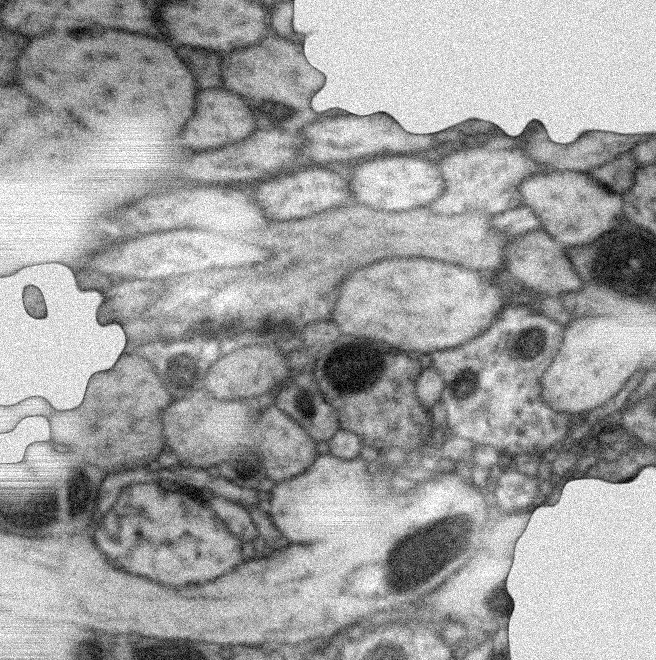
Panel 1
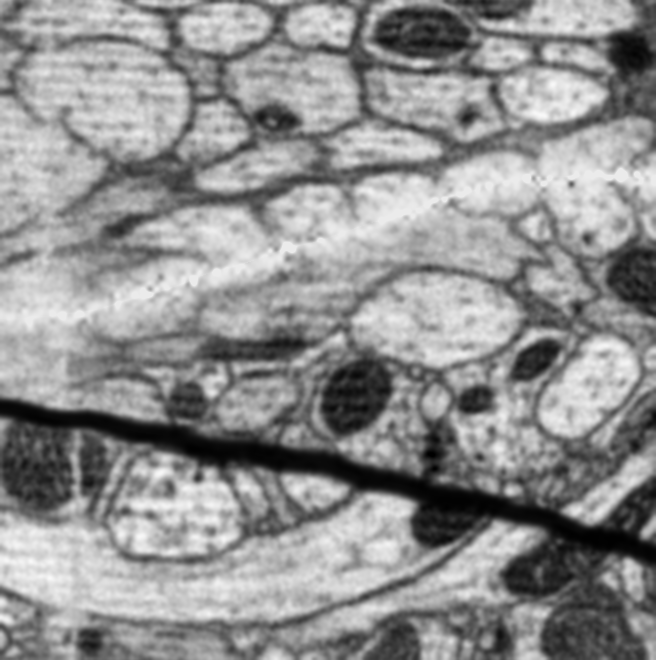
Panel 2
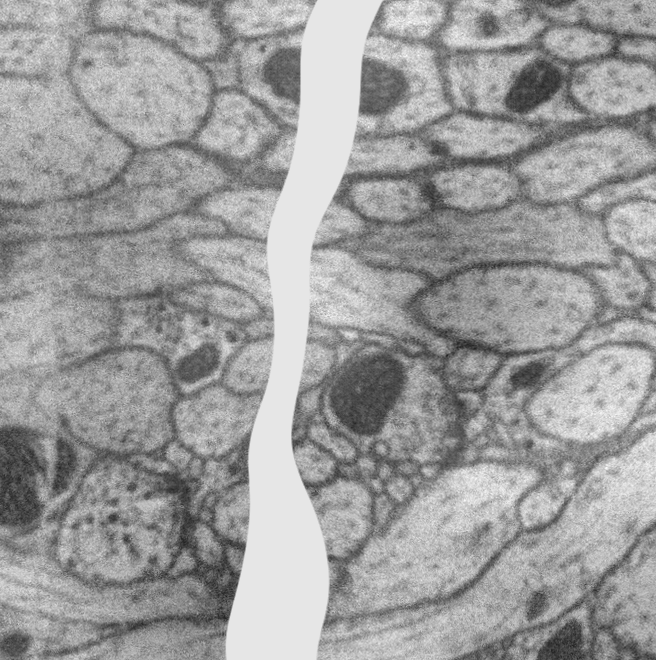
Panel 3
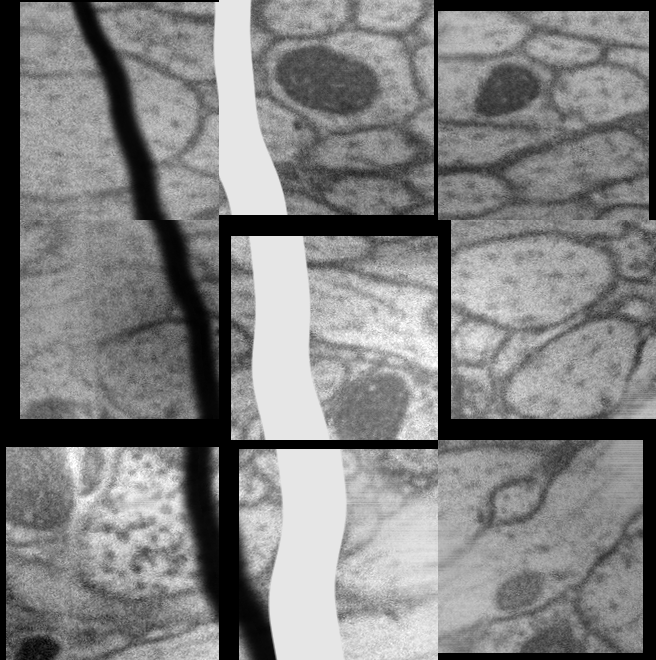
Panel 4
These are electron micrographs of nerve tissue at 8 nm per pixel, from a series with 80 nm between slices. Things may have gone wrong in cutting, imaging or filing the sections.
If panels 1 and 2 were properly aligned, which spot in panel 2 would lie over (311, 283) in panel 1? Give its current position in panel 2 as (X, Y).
(316, 299)

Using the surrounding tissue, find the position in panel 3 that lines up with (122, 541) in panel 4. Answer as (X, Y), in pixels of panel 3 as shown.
(86, 537)

